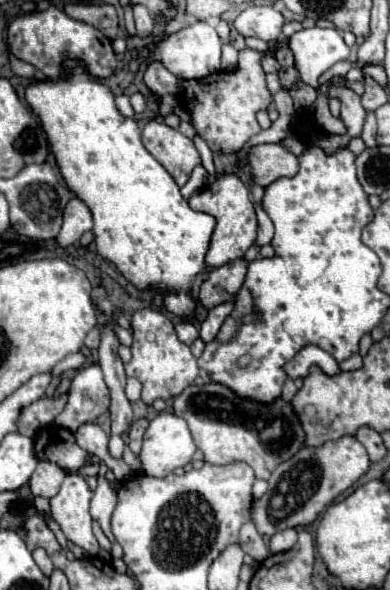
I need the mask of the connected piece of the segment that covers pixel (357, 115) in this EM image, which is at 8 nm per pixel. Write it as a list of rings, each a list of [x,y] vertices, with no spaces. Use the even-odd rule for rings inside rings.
[[[330,87],[328,97],[340,99],[340,103],[342,103],[340,119],[348,127],[348,135],[358,137],[362,133],[364,119],[366,119],[366,109],[362,107],[360,97],[356,93],[352,93],[350,89],[346,89],[346,87]]]

